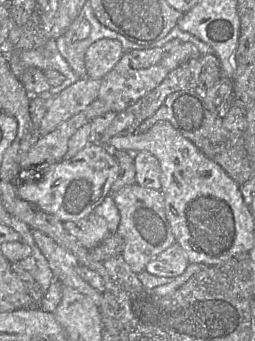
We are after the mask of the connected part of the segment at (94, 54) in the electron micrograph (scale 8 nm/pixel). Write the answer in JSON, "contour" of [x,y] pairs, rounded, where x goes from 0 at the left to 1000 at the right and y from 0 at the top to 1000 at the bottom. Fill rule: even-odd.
{"contour":[[[400,111],[365,123],[333,155],[341,226],[400,235],[486,152],[475,126],[447,114]]]}

